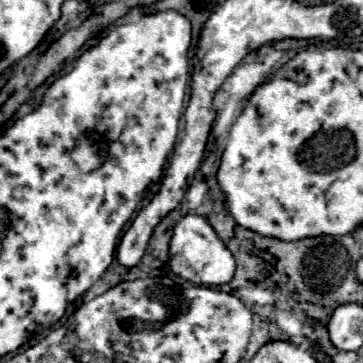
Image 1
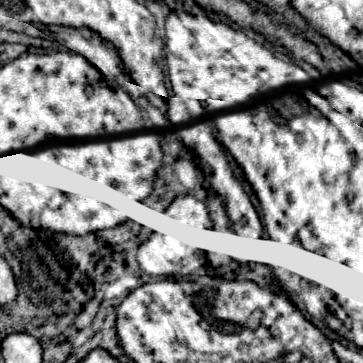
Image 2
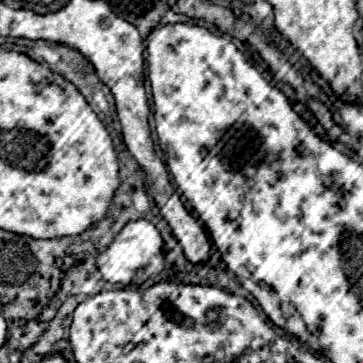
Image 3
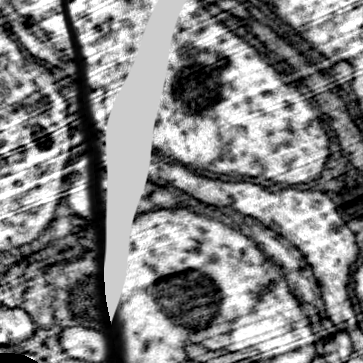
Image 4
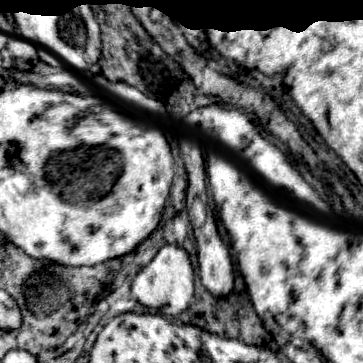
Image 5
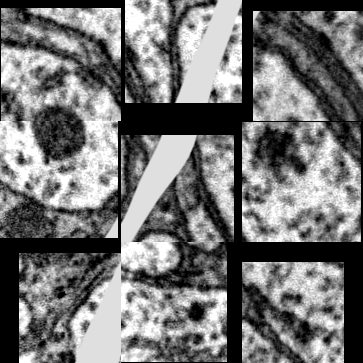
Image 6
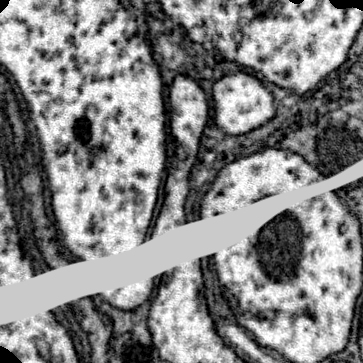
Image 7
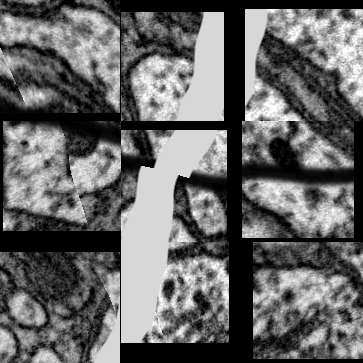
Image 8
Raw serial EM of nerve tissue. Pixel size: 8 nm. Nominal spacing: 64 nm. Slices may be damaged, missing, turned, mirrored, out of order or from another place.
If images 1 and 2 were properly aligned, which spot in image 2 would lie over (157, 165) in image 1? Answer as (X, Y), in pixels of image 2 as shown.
(223, 128)

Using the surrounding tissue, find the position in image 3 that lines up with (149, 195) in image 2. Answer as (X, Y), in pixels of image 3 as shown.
(102, 215)

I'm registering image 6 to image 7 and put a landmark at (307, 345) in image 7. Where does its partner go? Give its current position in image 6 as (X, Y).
(7, 70)

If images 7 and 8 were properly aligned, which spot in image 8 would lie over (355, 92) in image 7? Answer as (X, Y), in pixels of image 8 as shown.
(66, 333)

